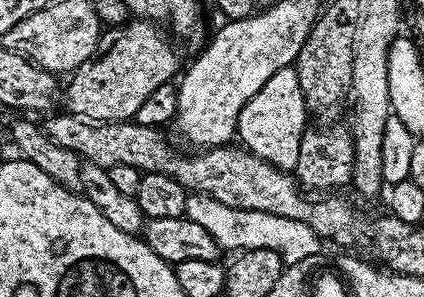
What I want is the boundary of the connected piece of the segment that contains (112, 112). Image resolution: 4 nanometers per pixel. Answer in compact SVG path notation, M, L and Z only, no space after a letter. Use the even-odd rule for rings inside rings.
M142 19L108 28L100 36L99 54L70 74L68 81L71 82L65 85L66 108L88 121L132 120L135 113L141 111L141 103L180 72L179 57L162 32L156 22Z

